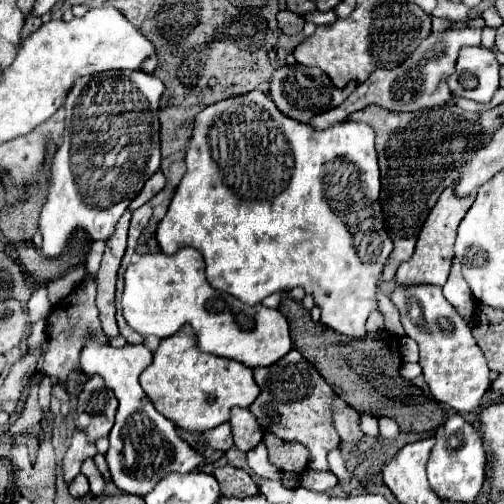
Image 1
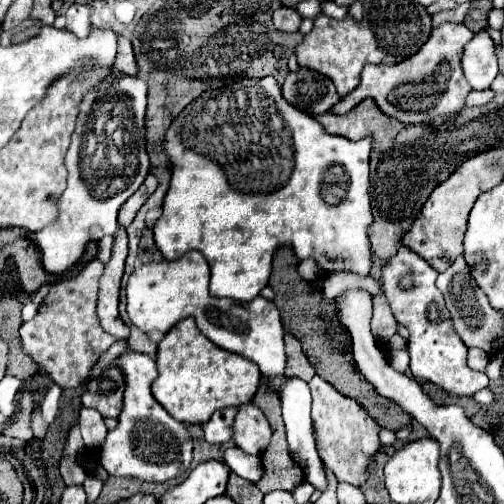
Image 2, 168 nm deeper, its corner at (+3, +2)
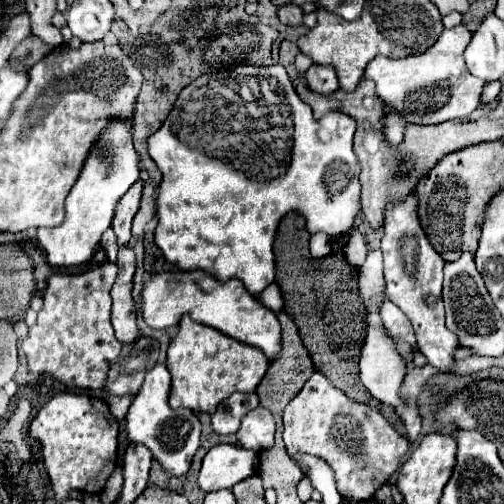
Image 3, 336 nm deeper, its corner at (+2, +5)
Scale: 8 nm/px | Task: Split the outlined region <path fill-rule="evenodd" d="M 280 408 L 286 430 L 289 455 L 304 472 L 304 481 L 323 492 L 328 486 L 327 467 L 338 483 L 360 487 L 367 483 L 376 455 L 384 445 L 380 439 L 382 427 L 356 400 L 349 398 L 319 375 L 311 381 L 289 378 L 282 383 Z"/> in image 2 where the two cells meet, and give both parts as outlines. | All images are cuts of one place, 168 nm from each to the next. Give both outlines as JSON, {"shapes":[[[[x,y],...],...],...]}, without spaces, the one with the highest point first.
{"shapes":[[[[319,375],[308,382],[312,396],[311,418],[313,422],[316,449],[338,483],[346,482],[360,487],[367,483],[376,455],[384,445],[380,439],[382,427],[363,409],[356,400],[349,398]]],[[[286,377],[281,387],[280,408],[286,430],[289,455],[302,468],[305,476],[304,481],[309,482],[319,492],[323,492],[327,489],[328,477],[325,474],[324,462],[316,449],[311,418],[312,396],[307,382],[298,377]]]]}

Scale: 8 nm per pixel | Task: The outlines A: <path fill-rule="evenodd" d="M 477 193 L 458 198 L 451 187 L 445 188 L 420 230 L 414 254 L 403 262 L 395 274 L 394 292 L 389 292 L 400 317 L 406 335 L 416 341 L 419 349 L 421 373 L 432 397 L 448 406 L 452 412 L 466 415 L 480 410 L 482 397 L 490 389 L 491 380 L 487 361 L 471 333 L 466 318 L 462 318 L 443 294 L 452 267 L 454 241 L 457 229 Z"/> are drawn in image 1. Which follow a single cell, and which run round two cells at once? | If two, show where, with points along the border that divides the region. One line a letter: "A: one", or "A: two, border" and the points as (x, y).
A: two, border (394, 286), (405, 288), (413, 285), (434, 284), (442, 287)

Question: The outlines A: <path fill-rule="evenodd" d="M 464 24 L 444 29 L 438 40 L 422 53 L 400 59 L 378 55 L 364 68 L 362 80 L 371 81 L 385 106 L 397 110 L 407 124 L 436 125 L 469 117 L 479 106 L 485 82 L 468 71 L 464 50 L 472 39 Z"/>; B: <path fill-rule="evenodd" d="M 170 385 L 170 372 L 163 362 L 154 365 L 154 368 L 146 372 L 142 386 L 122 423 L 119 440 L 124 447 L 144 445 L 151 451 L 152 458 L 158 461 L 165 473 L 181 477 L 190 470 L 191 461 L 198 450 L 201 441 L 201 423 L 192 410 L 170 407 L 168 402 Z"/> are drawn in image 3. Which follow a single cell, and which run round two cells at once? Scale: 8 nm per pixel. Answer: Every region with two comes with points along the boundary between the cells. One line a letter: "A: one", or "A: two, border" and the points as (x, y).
A: one
B: one

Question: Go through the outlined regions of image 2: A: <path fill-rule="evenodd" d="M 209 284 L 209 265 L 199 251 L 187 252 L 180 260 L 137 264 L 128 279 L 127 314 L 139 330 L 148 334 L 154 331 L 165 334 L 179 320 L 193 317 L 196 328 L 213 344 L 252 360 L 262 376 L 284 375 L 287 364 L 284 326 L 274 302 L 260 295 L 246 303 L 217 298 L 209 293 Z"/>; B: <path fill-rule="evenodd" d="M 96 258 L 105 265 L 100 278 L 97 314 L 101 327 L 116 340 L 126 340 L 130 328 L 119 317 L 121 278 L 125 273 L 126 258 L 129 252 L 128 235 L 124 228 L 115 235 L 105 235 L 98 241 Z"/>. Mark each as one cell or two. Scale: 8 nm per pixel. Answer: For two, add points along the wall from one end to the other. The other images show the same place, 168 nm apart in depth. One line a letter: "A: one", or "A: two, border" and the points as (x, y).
A: one
B: two, border (114, 235), (111, 253), (106, 265)

